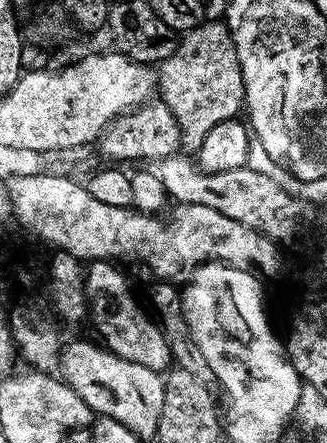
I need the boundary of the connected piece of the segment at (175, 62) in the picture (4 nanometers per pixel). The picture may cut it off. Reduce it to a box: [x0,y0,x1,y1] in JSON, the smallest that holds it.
[156,19,246,153]

